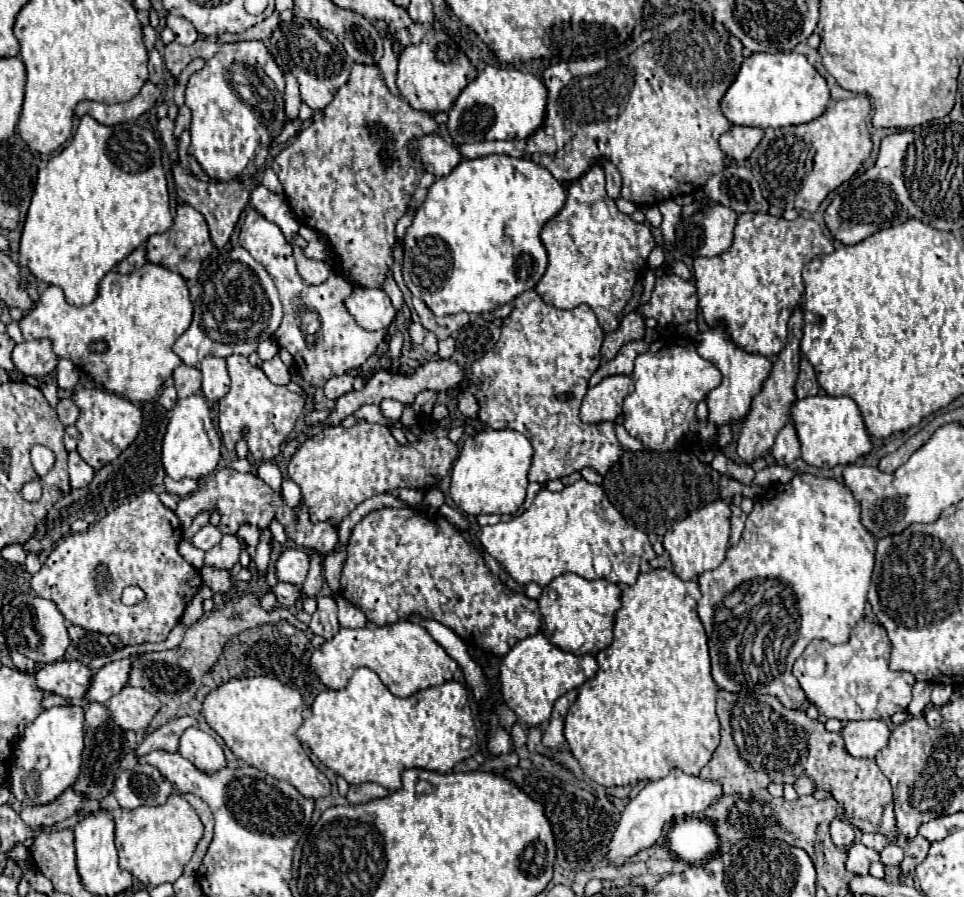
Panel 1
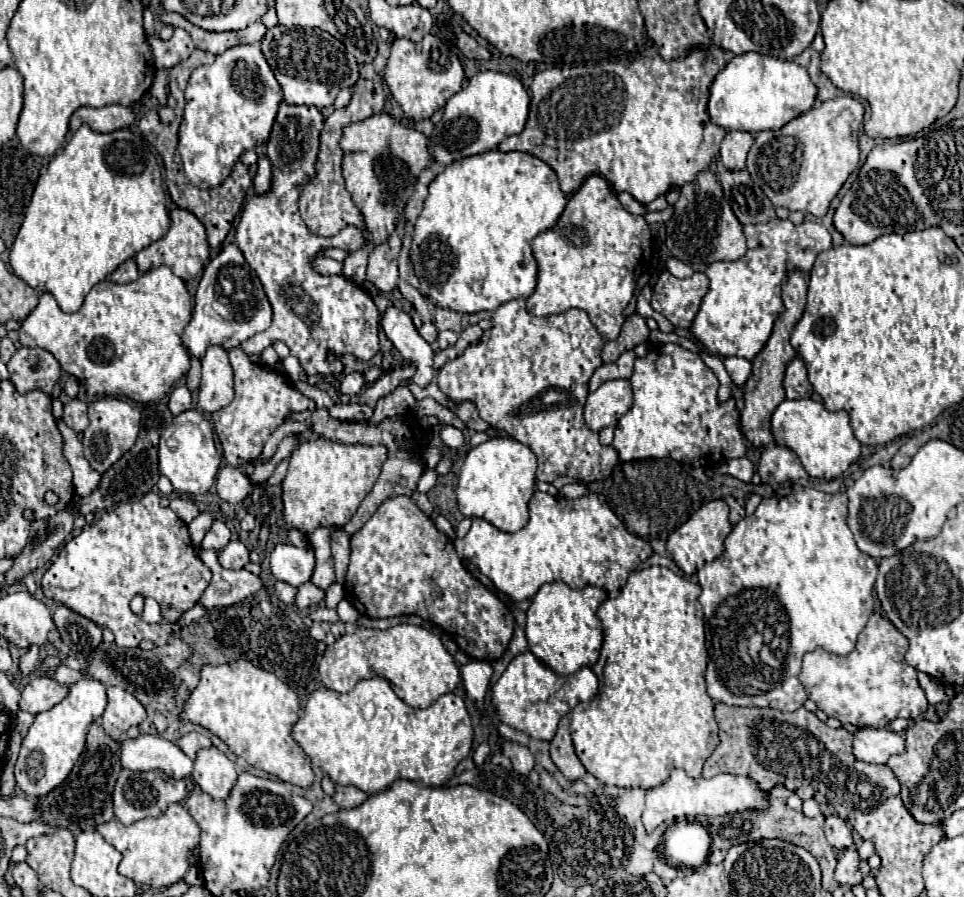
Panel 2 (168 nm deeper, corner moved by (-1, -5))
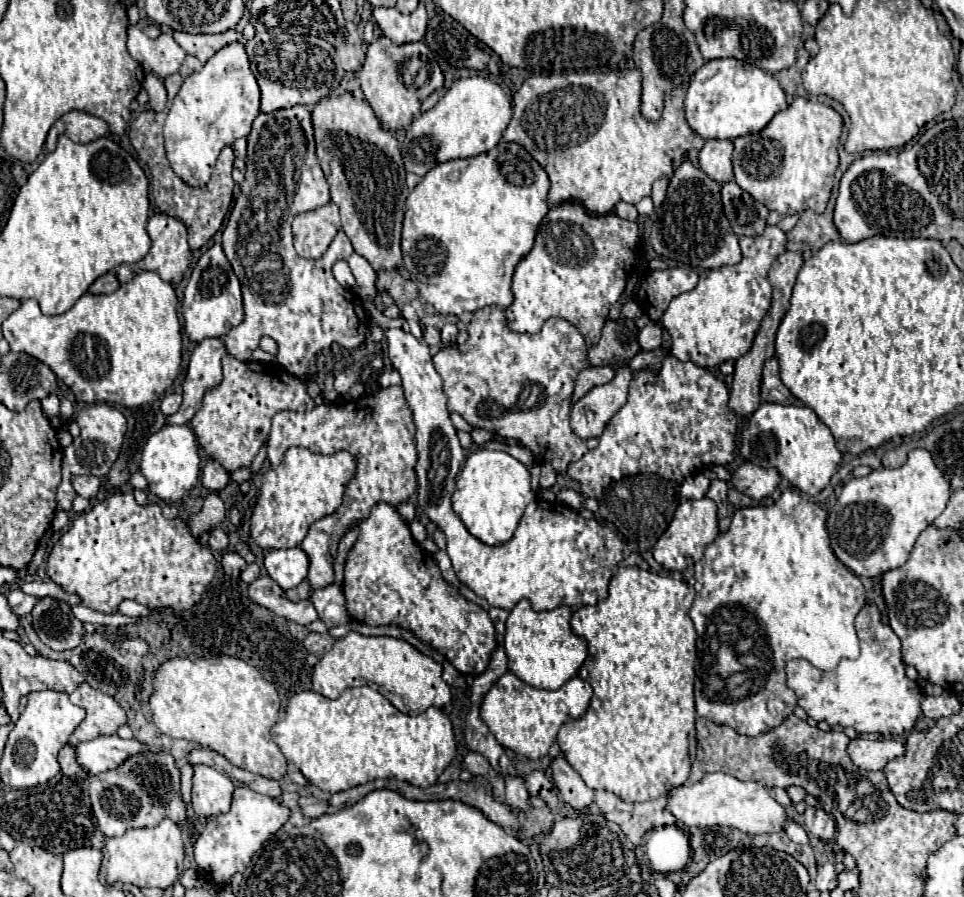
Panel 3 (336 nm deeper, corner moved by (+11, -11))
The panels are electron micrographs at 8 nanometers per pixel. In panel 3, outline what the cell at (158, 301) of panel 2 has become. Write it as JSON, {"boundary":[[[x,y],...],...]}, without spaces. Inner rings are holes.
{"boundary":[[[141,272],[137,274],[131,282],[125,282],[119,286],[119,290],[115,290],[113,294],[89,294],[85,292],[71,310],[67,310],[65,314],[59,316],[43,316],[39,310],[37,300],[25,300],[21,302],[21,308],[17,312],[13,312],[1,326],[5,340],[9,342],[13,352],[25,352],[37,360],[41,360],[43,364],[47,364],[57,378],[61,378],[75,394],[77,402],[85,402],[85,404],[93,404],[93,402],[105,402],[105,404],[117,404],[117,406],[125,406],[125,408],[135,408],[135,406],[143,406],[149,402],[159,400],[167,388],[173,386],[173,380],[179,374],[179,366],[181,366],[181,324],[179,324],[179,316],[177,316],[177,308],[179,308],[179,300],[175,296],[175,290],[171,288],[171,284],[163,282],[159,278],[157,272]]]}

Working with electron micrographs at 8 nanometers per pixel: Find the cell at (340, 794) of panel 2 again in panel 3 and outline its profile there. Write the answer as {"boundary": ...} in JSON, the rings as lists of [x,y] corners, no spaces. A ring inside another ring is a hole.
{"boundary":[[[303,796],[299,800],[299,806],[301,806],[303,814],[309,818],[319,818],[329,812],[329,802],[325,798],[317,798],[317,796]]]}

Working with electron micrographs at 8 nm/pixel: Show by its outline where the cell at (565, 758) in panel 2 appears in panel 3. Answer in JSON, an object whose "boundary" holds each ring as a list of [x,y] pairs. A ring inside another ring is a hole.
{"boundary":[[[563,756],[553,758],[549,768],[551,768],[553,782],[555,782],[563,802],[573,806],[575,810],[583,810],[593,802],[593,796],[595,796],[593,790],[585,786],[581,776],[569,766],[569,762]]]}

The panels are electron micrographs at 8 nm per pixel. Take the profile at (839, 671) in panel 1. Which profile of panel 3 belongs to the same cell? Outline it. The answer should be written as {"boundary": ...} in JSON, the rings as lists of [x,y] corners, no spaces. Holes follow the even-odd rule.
{"boundary":[[[865,604],[855,618],[855,628],[861,642],[861,654],[857,660],[841,660],[831,672],[821,672],[807,660],[787,662],[787,686],[795,690],[797,704],[807,716],[825,720],[829,726],[853,726],[857,734],[881,734],[899,736],[913,730],[921,716],[919,686],[905,676],[905,664],[901,660],[901,642],[897,634],[881,622],[881,614],[875,606]]]}

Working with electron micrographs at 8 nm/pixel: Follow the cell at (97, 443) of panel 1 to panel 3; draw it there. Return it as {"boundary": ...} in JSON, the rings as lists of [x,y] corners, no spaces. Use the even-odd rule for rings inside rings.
{"boundary":[[[93,404],[85,410],[81,410],[75,420],[81,428],[81,434],[79,434],[79,438],[73,440],[73,444],[69,448],[63,450],[62,481],[56,494],[57,509],[66,512],[71,510],[73,500],[77,496],[72,486],[73,476],[93,474],[97,478],[103,478],[109,472],[109,468],[113,466],[113,462],[117,460],[117,456],[119,456],[123,436],[125,436],[125,428],[127,428],[125,416],[109,404]]]}

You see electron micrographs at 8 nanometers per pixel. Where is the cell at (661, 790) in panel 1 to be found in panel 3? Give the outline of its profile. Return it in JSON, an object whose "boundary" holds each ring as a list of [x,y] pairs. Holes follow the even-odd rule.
{"boundary":[[[721,772],[705,774],[699,782],[673,786],[667,794],[665,810],[679,818],[685,826],[733,826],[751,836],[781,830],[783,822],[787,820],[783,806],[779,806],[759,782],[741,782]]]}

